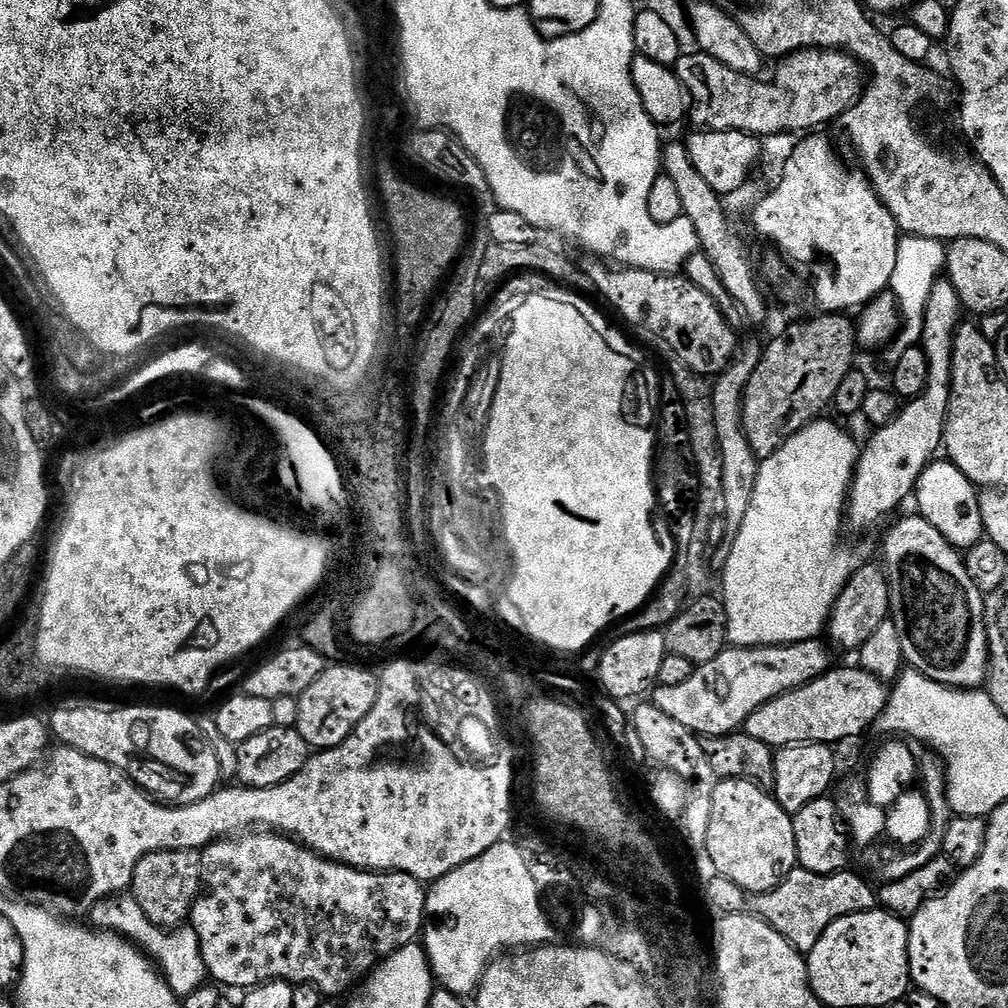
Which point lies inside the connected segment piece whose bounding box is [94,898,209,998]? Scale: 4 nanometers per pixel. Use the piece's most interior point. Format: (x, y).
(176, 953)

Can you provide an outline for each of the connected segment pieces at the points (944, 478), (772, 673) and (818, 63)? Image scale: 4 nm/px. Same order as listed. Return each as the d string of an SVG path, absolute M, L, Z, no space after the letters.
M936 458L924 469L916 483L915 500L920 507L917 508L919 515L930 522L930 526L934 526L934 530L938 530L942 538L949 540L953 548L967 550L985 539L978 489L969 482L966 474L962 474L962 470L954 467L951 460Z
M817 638L797 644L764 644L760 648L725 647L718 658L699 665L686 682L678 686L659 685L651 693L651 703L701 738L726 736L743 729L750 714L766 702L826 675L834 661L828 653L829 645L822 641Z
M803 48L800 52L789 52L777 64L780 65L772 84L763 84L763 79L740 76L702 51L681 55L674 71L690 109L690 120L692 116L700 130L738 130L757 138L776 136L779 132L804 134L819 129L819 124L839 121L856 103L862 88L861 65L835 48Z

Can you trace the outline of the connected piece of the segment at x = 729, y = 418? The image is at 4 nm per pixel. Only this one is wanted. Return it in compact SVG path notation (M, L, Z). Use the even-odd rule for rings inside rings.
M748 344L745 348L743 345L737 351L728 369L715 377L710 388L712 405L714 406L714 434L718 438L718 450L722 458L722 482L718 491L722 497L724 524L728 527L727 535L729 537L738 534L738 530L746 518L746 510L750 510L750 498L754 498L754 486L758 486L760 460L746 438L744 423L740 420L740 415L744 409L746 386L750 382L754 370L758 370L761 355L761 345Z

